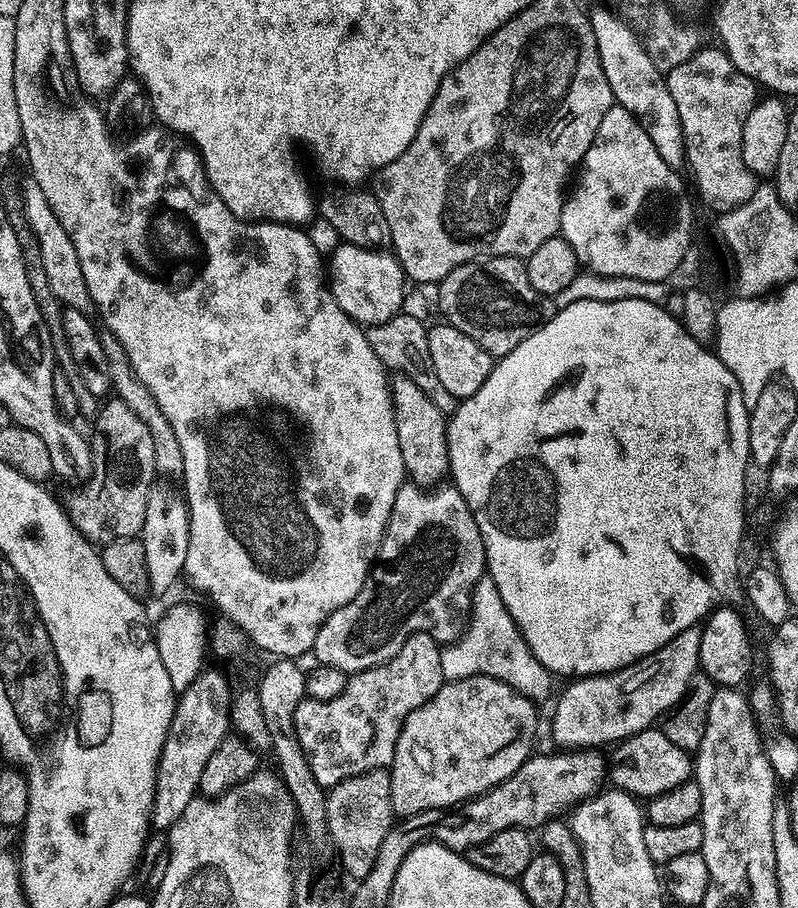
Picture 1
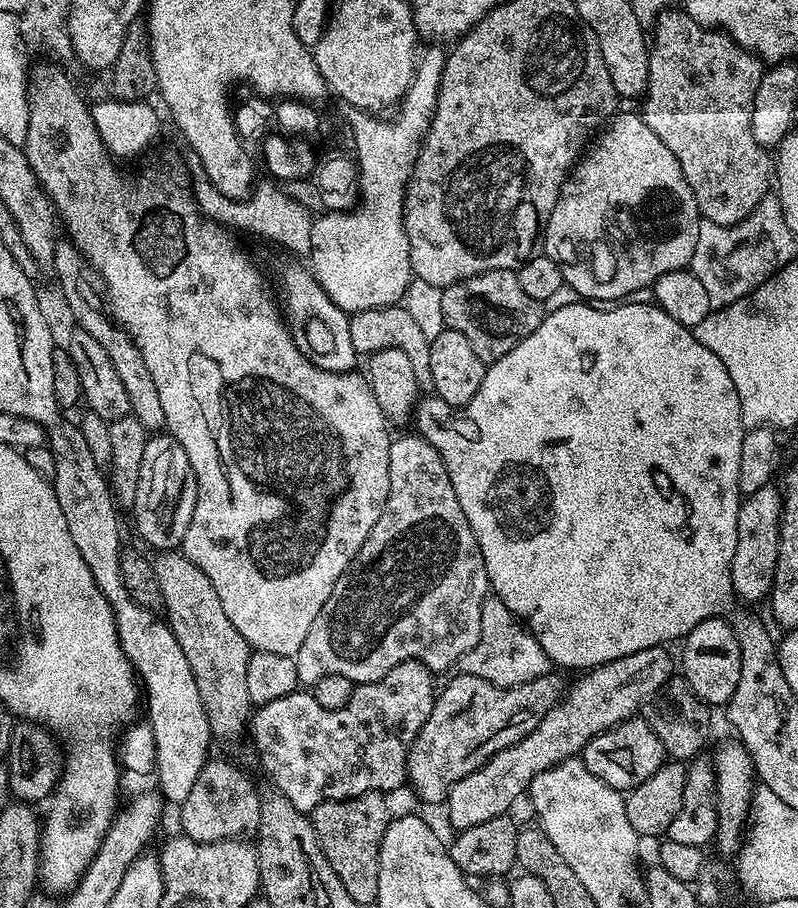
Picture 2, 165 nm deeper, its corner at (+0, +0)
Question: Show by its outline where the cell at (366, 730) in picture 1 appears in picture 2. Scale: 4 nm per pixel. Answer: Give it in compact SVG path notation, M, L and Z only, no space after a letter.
M407 660L398 666L394 666L394 670L390 670L378 682L370 682L369 684L358 684L352 689L352 697L350 702L346 702L344 708L338 710L326 710L322 706L318 706L318 702L314 702L311 691L297 690L288 696L280 696L277 700L272 700L269 704L259 705L253 711L250 717L250 736L252 732L252 740L256 743L256 748L260 752L268 751L270 755L276 759L276 768L280 773L277 774L276 780L279 791L290 803L299 810L299 812L308 814L313 808L318 807L322 802L327 800L345 800L351 796L357 796L363 792L382 792L392 794L392 791L401 783L405 783L408 774L408 751L414 742L414 738L422 730L422 726L426 722L426 718L430 718L430 710L432 704L436 701L438 695L437 685L432 685L434 673L430 671L420 660Z

